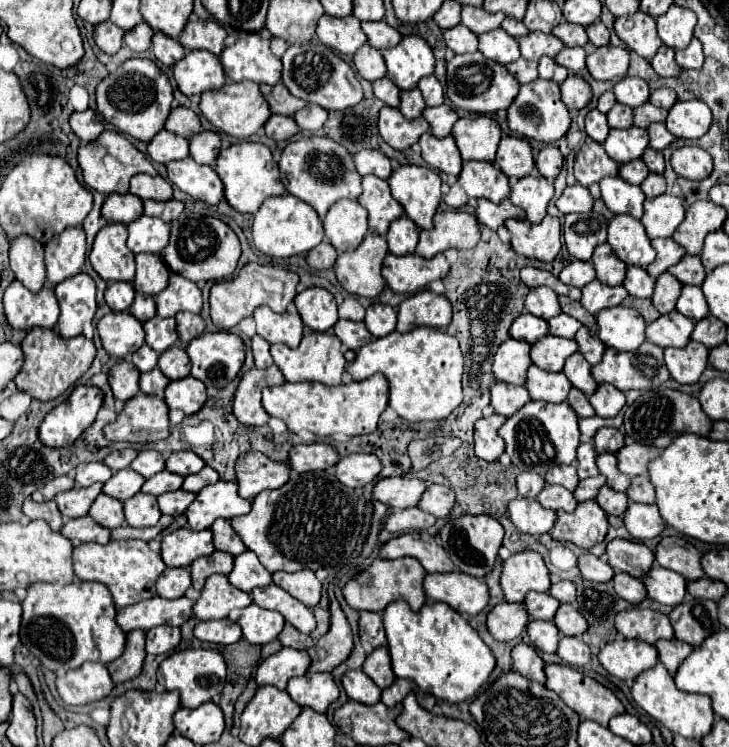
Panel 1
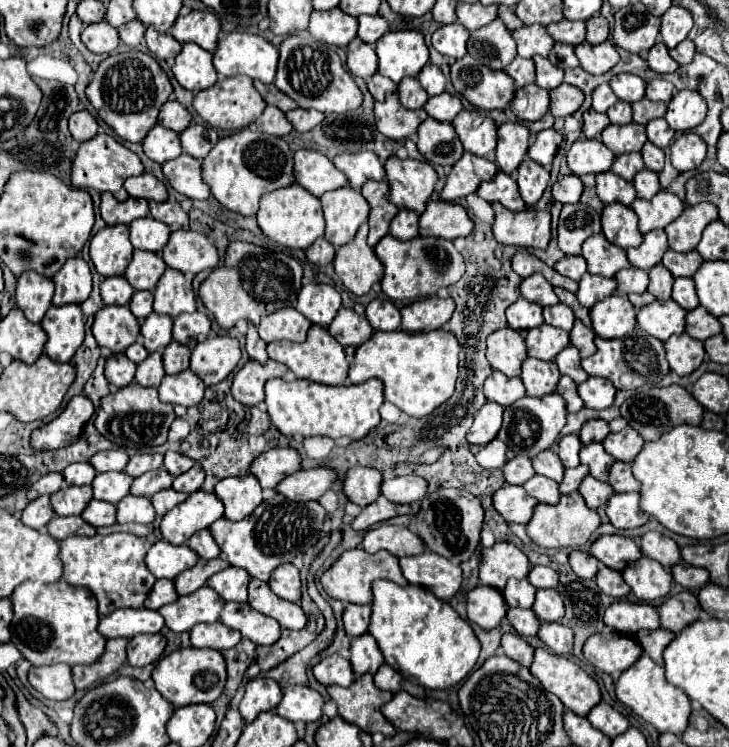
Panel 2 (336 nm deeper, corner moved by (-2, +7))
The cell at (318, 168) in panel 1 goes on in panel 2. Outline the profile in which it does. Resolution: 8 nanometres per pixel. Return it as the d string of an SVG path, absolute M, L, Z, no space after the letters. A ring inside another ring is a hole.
M298 150L294 154L294 176L302 188L318 198L324 192L348 186L346 176L316 150Z

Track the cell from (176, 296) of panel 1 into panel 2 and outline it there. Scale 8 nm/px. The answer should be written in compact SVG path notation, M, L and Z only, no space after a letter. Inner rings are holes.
M166 268L154 290L154 312L174 318L182 312L194 312L194 310L196 310L196 298L192 282L182 272Z

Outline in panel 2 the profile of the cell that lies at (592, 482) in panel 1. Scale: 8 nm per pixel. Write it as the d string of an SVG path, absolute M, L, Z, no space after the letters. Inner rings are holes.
M576 466L576 468L570 468L570 470L566 470L564 472L564 480L560 482L560 492L562 494L570 494L570 492L574 492L574 490L578 490L578 486L580 486L580 482L582 482L582 478L588 474L588 470L586 470L586 466Z

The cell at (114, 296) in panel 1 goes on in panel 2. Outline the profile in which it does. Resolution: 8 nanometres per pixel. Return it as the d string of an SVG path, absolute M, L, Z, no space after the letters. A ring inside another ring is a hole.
M110 276L104 278L104 282L100 284L100 292L104 304L128 304L134 294L134 288L126 282L124 276Z

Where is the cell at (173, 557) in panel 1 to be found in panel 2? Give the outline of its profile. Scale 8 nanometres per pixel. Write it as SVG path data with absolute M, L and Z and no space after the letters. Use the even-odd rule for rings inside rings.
M156 542L146 554L146 568L154 578L176 578L180 572L192 568L198 562L198 556L188 546L170 546L168 542Z

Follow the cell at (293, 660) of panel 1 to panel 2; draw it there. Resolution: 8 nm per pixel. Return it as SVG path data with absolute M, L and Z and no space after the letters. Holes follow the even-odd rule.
M254 678L246 684L246 694L240 700L240 716L244 724L256 720L260 712L270 712L282 698L282 688L270 678Z

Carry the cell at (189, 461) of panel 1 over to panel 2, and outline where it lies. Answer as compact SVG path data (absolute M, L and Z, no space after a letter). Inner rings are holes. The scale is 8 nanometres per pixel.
M166 452L164 454L164 468L172 474L172 476L178 476L178 474L184 474L188 472L190 468L194 466L194 460L178 454L178 452Z

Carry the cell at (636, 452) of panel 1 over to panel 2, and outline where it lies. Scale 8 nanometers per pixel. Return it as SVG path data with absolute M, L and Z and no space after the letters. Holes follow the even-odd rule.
M626 426L624 430L620 430L620 432L616 432L616 434L608 434L602 444L604 444L606 452L608 452L614 460L632 462L632 460L638 456L638 452L642 450L644 440L642 440L642 436L636 434L634 428Z

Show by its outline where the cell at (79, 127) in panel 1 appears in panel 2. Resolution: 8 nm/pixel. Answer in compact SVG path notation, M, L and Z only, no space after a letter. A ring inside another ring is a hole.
M86 110L76 112L74 116L70 116L70 134L78 142L86 142L86 140L94 138L98 134L96 118Z

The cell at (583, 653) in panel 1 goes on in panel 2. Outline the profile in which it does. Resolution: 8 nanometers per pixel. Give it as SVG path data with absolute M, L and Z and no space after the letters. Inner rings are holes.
M544 622L536 634L554 654L572 652L572 634L570 628L558 622Z

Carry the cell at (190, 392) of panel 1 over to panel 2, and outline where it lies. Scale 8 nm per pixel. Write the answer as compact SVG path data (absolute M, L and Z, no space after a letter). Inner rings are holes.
M190 370L164 376L158 388L162 402L182 404L182 406L198 406L200 400L204 398L204 390L206 390L204 382Z

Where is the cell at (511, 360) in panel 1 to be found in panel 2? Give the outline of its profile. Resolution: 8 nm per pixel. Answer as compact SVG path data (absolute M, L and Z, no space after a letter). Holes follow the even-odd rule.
M502 328L490 334L486 358L494 370L506 376L518 376L522 362L526 360L524 334L512 328Z

